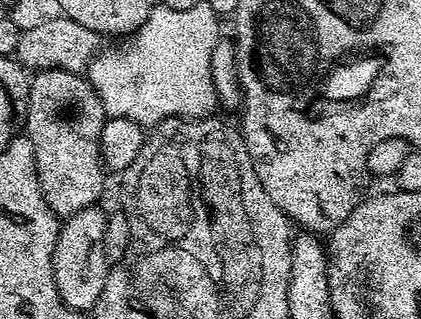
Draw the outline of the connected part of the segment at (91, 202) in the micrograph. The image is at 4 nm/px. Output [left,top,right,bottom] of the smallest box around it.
[23,68,107,218]

